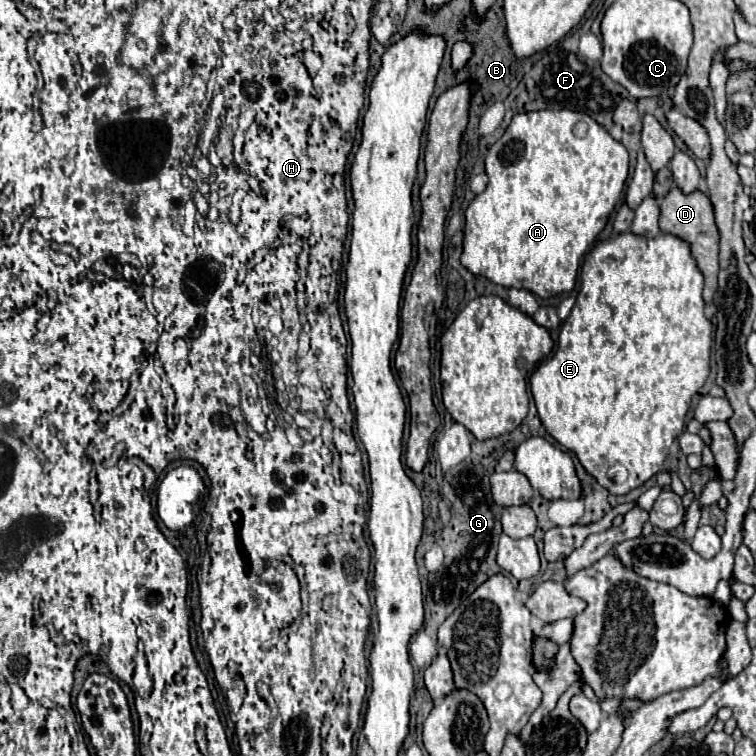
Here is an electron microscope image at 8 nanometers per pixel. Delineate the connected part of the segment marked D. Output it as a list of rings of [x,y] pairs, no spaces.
[[[673,186],[663,198],[661,198],[661,218],[659,228],[663,232],[675,234],[691,244],[691,254],[697,260],[699,270],[705,276],[705,290],[703,298],[705,302],[711,302],[715,290],[717,290],[717,272],[719,272],[719,230],[715,226],[713,218],[713,204],[709,202],[709,196],[695,190],[691,194],[685,194],[679,186]]]

